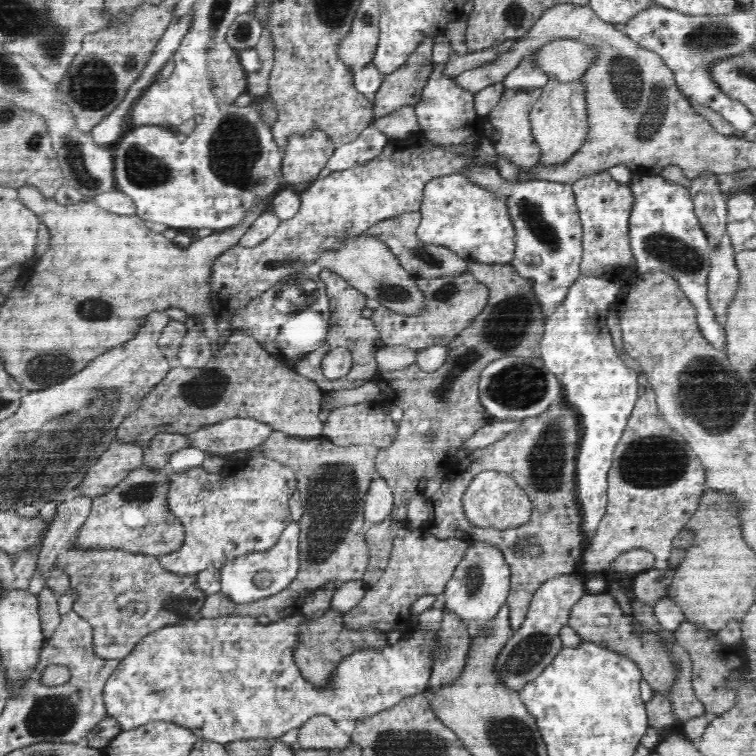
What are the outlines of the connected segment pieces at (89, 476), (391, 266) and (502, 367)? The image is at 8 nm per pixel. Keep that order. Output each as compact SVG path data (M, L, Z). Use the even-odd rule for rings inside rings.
M121 440L112 441L110 448L88 469L74 494L90 498L109 494L131 470L142 467L142 460L141 446Z
M366 233L358 237L349 237L347 242L336 251L327 251L314 264L323 270L332 270L343 281L357 291L363 292L367 298L376 300L382 306L406 316L420 316L426 306L426 297L417 286L417 279L410 275L390 249L374 237Z
M504 356L486 365L480 375L477 392L480 404L493 420L522 421L524 418L535 417L546 412L553 403L560 401L563 396L563 386L558 377L544 366L540 357Z

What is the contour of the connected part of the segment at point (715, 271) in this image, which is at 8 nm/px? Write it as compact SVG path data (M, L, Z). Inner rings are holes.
M726 234L719 248L711 251L709 257L711 270L707 279L708 302L715 314L716 322L719 322L722 328L726 326L728 306L732 304L739 284L740 272L736 266L736 253L730 237Z

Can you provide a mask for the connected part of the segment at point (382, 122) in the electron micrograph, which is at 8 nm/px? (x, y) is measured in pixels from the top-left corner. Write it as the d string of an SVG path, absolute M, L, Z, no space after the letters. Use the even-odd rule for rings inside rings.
M414 106L396 108L394 112L382 116L380 120L373 121L372 126L381 130L390 143L408 138L414 132L421 130Z

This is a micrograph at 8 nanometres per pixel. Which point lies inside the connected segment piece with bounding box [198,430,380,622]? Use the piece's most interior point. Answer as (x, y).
(333, 481)

